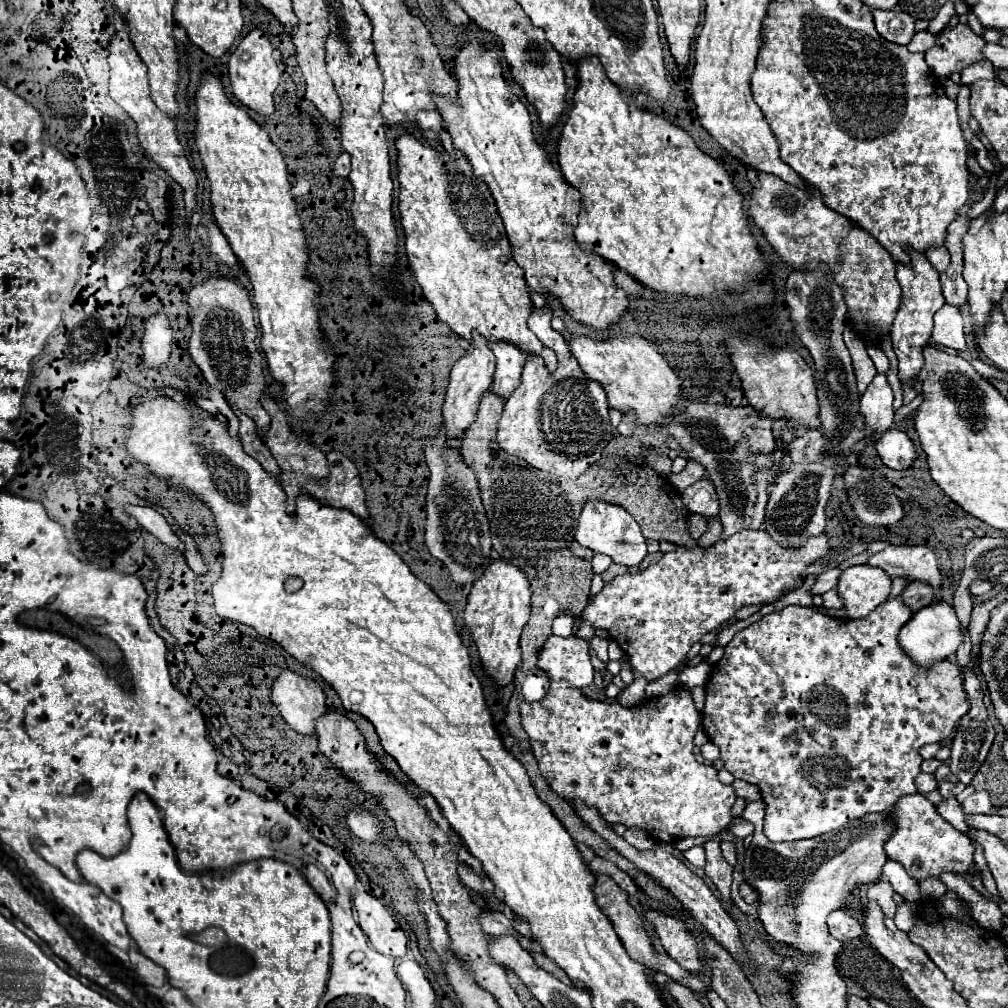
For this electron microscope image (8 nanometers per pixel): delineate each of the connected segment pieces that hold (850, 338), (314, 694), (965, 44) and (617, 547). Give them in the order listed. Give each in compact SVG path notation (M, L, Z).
M846 327L844 331L844 343L852 355L852 361L854 361L854 371L856 371L856 377L858 377L858 391L864 393L864 389L872 383L872 379L876 377L876 367L874 367L874 361L870 359L868 351L866 351L866 345L852 333L852 329Z
M284 669L272 685L272 703L298 733L312 735L314 721L326 711L326 697L314 679Z
M958 23L954 27L944 27L936 43L924 55L932 73L938 79L948 79L952 73L960 73L964 67L984 59L984 47L984 37L976 35L968 25Z
M588 499L582 505L582 513L578 517L578 529L574 533L574 539L592 549L594 553L610 555L614 563L622 565L638 565L646 557L646 539L642 537L640 525L634 521L634 517L620 505L602 501L602 499Z

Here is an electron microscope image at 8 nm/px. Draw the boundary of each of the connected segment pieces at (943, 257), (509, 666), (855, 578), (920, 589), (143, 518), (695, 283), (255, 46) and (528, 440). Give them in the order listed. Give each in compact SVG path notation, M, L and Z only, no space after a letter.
M944 247L940 249L930 249L930 253L926 255L928 261L934 265L934 269L942 275L948 267L950 267L950 253Z
M502 557L494 559L488 565L484 577L480 577L468 593L464 621L470 627L470 633L476 641L484 671L498 685L508 685L514 677L516 667L520 665L518 639L530 617L530 599L532 599L532 587L528 575L520 567Z
M872 565L848 567L838 581L838 595L844 601L850 619L864 617L888 599L892 581L884 569Z
M910 583L904 589L902 597L904 597L904 603L912 611L916 611L916 609L922 609L924 605L930 605L934 601L934 589L930 585L926 585L926 583L916 583L916 585Z
M126 503L124 509L126 509L126 511L140 523L142 529L150 531L150 533L156 535L160 541L166 541L166 543L172 545L174 549L182 551L182 543L180 543L180 539L172 533L170 525L166 523L166 519L164 519L156 509L146 507L146 505L144 505L144 507L138 507L138 505L130 505L130 503Z
M586 55L578 61L576 65L576 77L578 77L578 85L574 89L574 99L572 99L572 109L568 113L566 123L562 125L562 133L558 139L558 165L566 177L566 181L570 185L574 185L580 191L580 213L578 213L578 223L574 227L574 237L576 241L580 241L580 245L584 245L584 249L592 249L594 253L598 253L600 257L616 263L620 269L624 269L626 273L630 273L634 279L638 279L642 285L656 289L656 291L668 291L674 295L702 295L702 297L712 297L712 299L720 299L722 303L726 303L726 313L736 313L738 309L744 307L768 307L774 295L774 289L770 283L760 283L760 275L766 273L766 263L756 247L756 241L748 229L746 217L742 215L742 195L736 191L736 187L732 185L728 173L724 171L724 167L720 167L710 155L702 153L698 149L698 145L694 143L694 139L678 125L674 125L668 117L658 115L654 111L642 109L634 103L634 97L628 97L620 87L616 87L604 73L604 67L600 65L596 55Z
M258 27L252 29L240 41L240 45L232 51L230 61L228 61L228 73L230 73L232 93L240 103L244 103L246 107L250 107L252 111L256 111L260 115L270 115L274 111L272 93L278 87L282 73L280 73L276 61L272 59L272 45L270 45L268 37Z
M548 305L532 309L528 325L532 333L556 353L558 367L556 371L548 371L542 357L526 355L520 385L506 399L498 423L498 445L540 471L550 471L560 477L576 477L576 457L580 457L580 453L602 453L612 439L612 423L602 385L586 377L578 361L572 357L566 339L552 329L550 323L552 309Z

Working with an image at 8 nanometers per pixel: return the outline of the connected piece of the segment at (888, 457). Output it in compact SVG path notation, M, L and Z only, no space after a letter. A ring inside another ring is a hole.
M890 429L882 433L874 443L874 447L880 453L882 461L892 469L906 469L916 459L914 443L908 439L904 431L898 429Z

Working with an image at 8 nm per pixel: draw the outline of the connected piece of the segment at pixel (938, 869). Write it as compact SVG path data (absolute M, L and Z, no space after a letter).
M904 795L900 801L888 811L888 819L892 823L892 833L884 843L884 849L890 859L902 863L906 873L920 881L926 877L934 877L938 873L954 873L954 871L968 871L972 867L972 841L954 829L946 819L940 817L936 805L932 805L924 795Z

